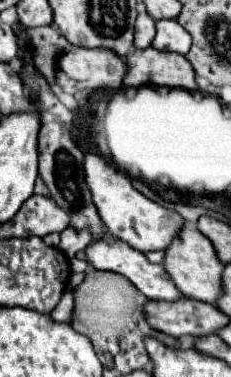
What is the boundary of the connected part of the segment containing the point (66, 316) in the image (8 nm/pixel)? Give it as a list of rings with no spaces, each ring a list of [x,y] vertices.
[[[66,290],[58,302],[58,306],[52,310],[52,316],[58,320],[58,322],[70,322],[70,316],[72,316],[72,308],[74,308],[74,302],[72,302],[72,292]]]

